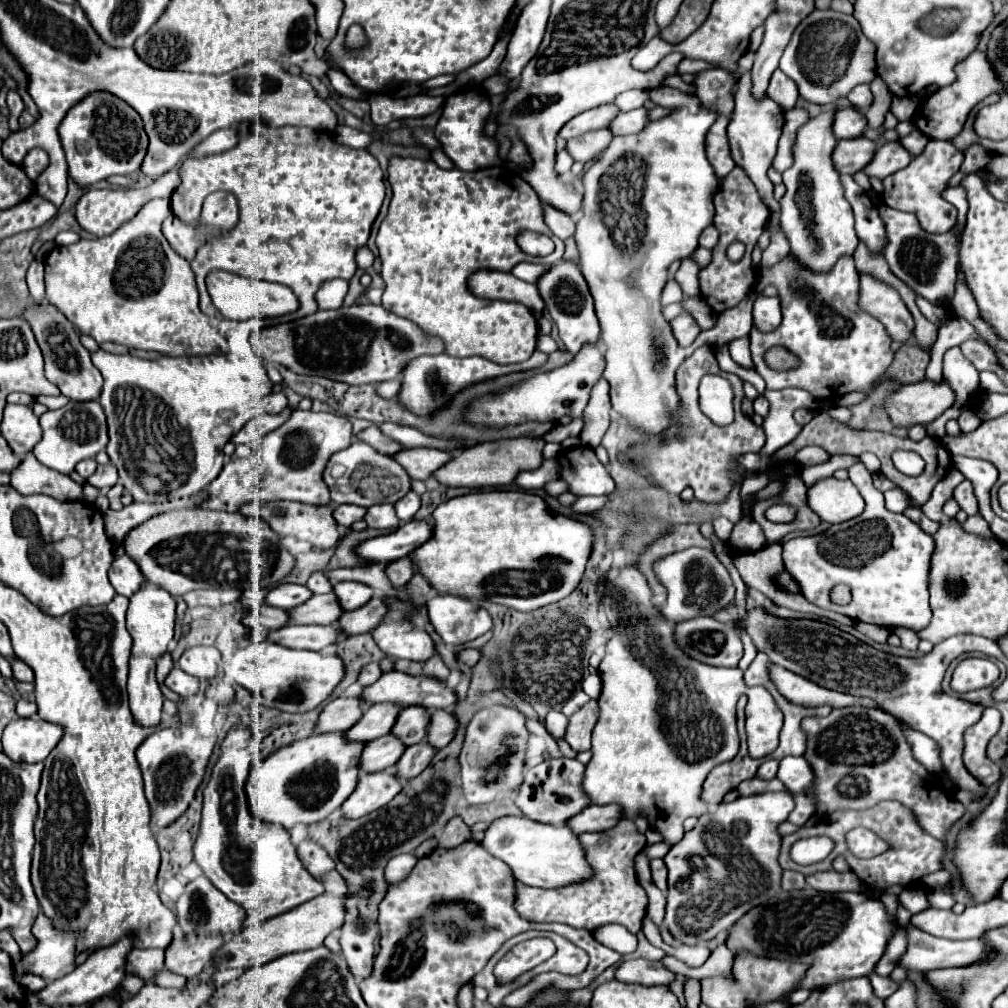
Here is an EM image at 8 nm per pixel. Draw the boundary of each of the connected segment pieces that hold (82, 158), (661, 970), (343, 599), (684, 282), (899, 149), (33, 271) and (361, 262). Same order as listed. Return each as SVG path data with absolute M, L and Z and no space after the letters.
M94 91L78 101L62 119L58 134L68 163L68 175L80 189L92 187L112 175L134 173L148 147L140 115L120 97L108 91Z
M626 959L616 971L616 979L624 981L624 983L670 985L676 979L676 973L668 971L666 967L656 967L656 961Z
M342 581L342 583L334 585L334 595L338 597L344 611L354 611L354 609L360 609L364 603L368 603L372 599L374 589L364 585L364 583Z
M684 259L682 265L680 265L680 269L674 275L674 279L680 285L682 293L688 295L688 297L696 297L698 295L698 269L700 267L694 261Z
M890 141L876 149L872 161L864 167L864 173L870 177L884 179L886 175L892 175L894 171L904 169L912 159L914 159L914 155L910 151L906 151L900 141Z
M33 260L30 264L26 282L29 288L29 293L36 304L43 303L45 299L45 284L44 284L44 263Z
M364 246L357 250L355 259L357 267L366 270L373 265L375 256L367 246Z

